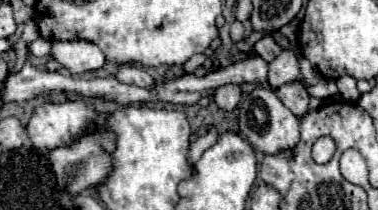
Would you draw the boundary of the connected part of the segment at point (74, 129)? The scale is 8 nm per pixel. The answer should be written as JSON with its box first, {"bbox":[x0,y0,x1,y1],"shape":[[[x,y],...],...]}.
{"bbox":[27,99,99,151],"shape":[[[83,99],[65,103],[43,103],[35,109],[27,125],[27,133],[33,141],[33,147],[49,151],[53,147],[69,145],[73,139],[83,135],[89,121],[99,119]]]}

